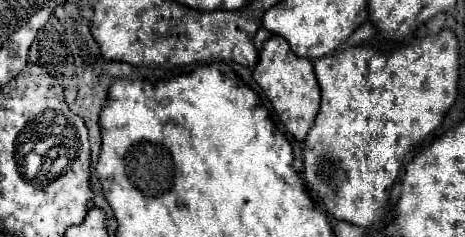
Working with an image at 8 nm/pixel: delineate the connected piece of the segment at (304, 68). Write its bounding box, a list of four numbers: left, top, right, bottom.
[253,34,319,140]

